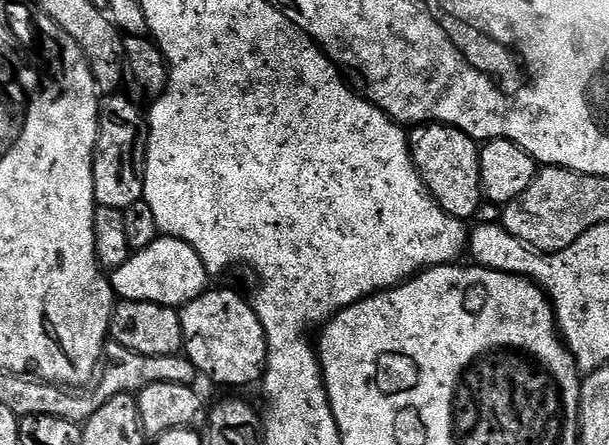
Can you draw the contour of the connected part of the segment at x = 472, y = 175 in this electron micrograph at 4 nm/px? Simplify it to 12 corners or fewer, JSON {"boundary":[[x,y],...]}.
{"boundary":[[440,123],[408,134],[413,166],[447,215],[476,218],[481,150]]}

